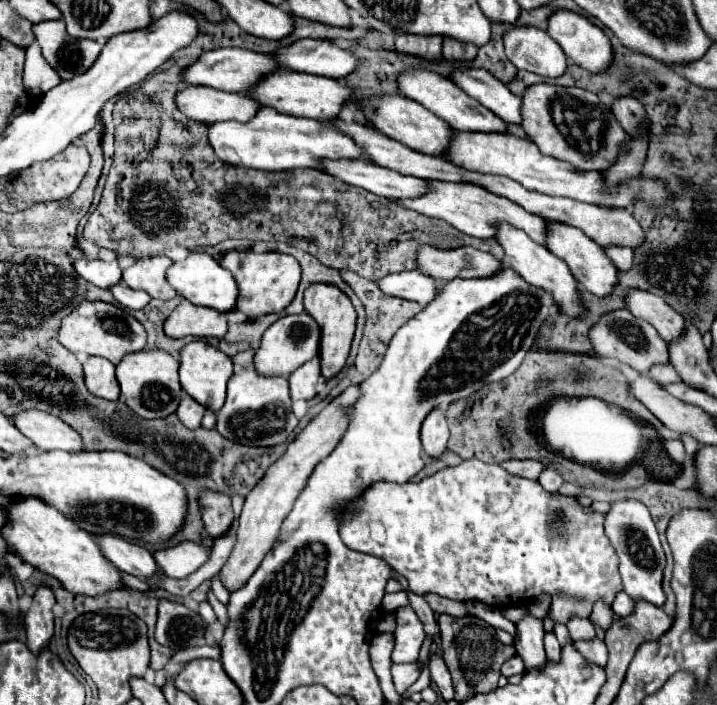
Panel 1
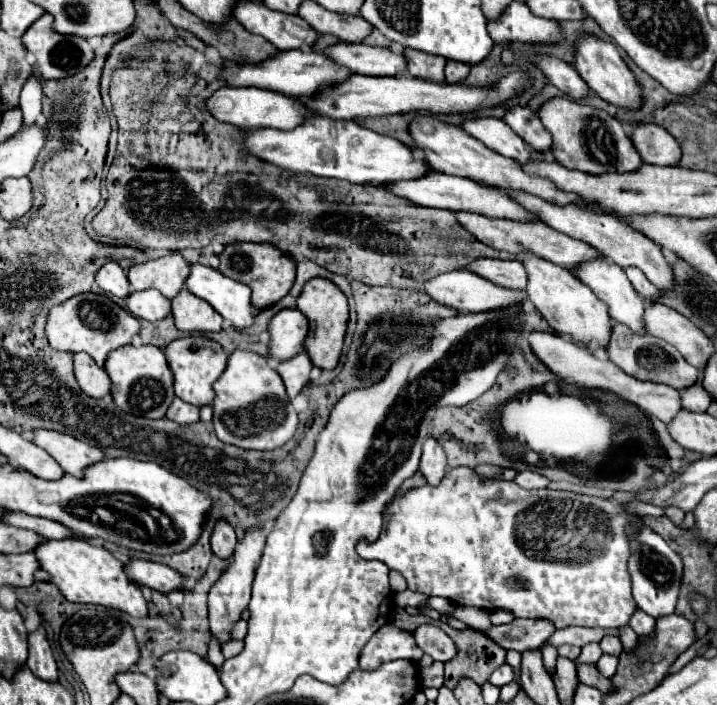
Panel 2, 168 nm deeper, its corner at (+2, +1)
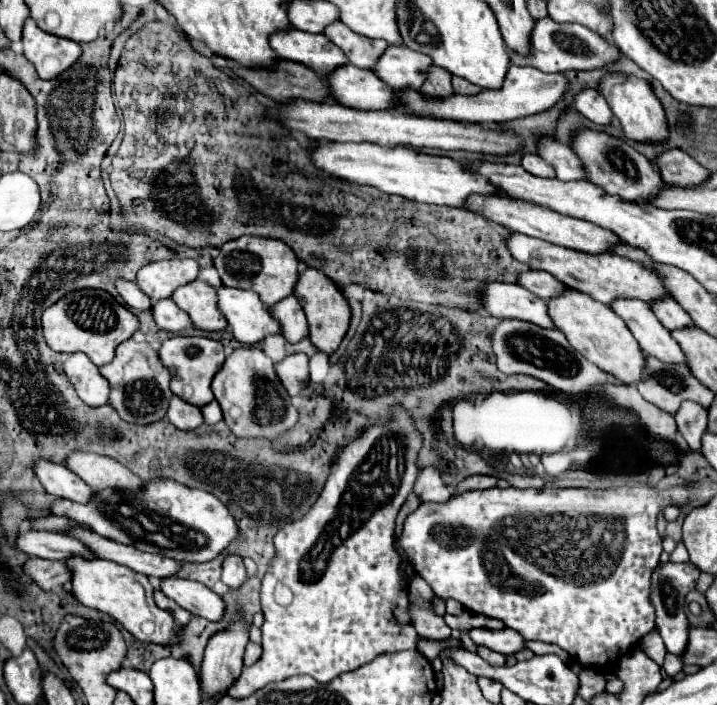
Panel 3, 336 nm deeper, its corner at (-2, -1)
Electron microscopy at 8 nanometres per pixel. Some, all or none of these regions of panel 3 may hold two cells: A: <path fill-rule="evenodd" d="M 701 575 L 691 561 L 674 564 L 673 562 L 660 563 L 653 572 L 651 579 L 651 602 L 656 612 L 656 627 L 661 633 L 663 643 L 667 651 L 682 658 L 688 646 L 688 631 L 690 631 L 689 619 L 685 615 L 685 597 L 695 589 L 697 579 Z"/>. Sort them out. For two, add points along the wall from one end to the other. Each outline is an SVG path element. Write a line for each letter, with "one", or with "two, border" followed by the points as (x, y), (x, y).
A: one

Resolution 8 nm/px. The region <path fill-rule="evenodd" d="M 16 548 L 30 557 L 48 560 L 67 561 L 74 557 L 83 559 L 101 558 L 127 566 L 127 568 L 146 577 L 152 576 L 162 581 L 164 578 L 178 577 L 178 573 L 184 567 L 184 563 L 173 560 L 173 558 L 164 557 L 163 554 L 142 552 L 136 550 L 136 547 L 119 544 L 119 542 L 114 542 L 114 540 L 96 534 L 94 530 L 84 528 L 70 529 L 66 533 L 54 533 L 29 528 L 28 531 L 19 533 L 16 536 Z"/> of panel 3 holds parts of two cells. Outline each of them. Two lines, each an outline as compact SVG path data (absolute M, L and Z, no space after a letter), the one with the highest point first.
M30 529L16 536L16 548L30 557L48 560L67 561L70 558L95 559L98 555L91 553L78 538L68 533Z
M74 528L67 533L83 542L91 553L98 555L98 558L117 562L146 577L152 576L163 581L164 578L178 577L178 573L184 567L184 563L173 558L164 557L163 554L142 552L136 550L136 547L119 544L96 534L94 530Z

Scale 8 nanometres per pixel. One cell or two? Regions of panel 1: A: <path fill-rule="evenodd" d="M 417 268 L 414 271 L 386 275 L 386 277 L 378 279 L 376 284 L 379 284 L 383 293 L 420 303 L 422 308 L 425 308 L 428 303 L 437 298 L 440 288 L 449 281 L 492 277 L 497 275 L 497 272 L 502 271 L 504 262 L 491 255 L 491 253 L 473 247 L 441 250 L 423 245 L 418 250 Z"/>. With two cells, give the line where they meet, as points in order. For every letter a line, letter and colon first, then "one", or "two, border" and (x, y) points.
A: two, border (417, 269), (430, 276), (443, 284)

